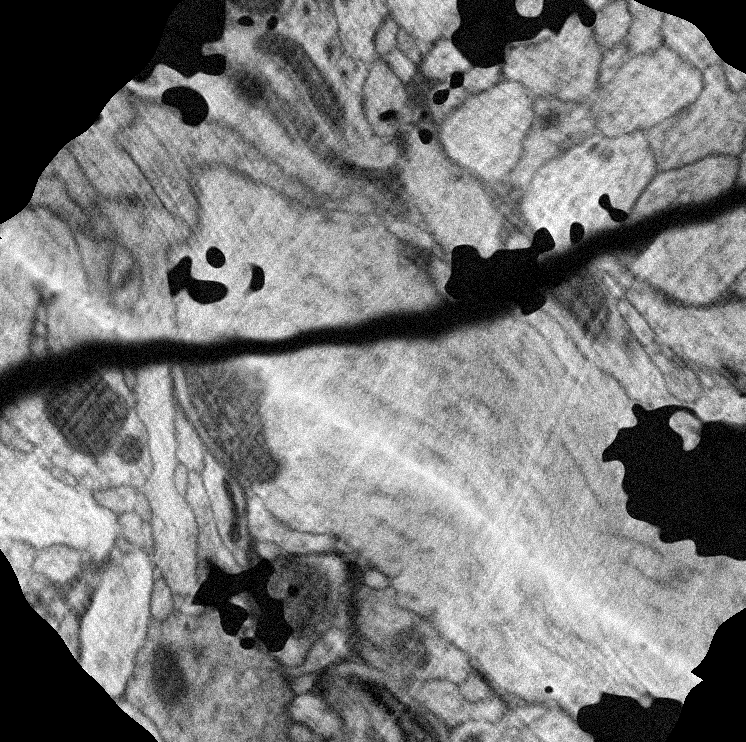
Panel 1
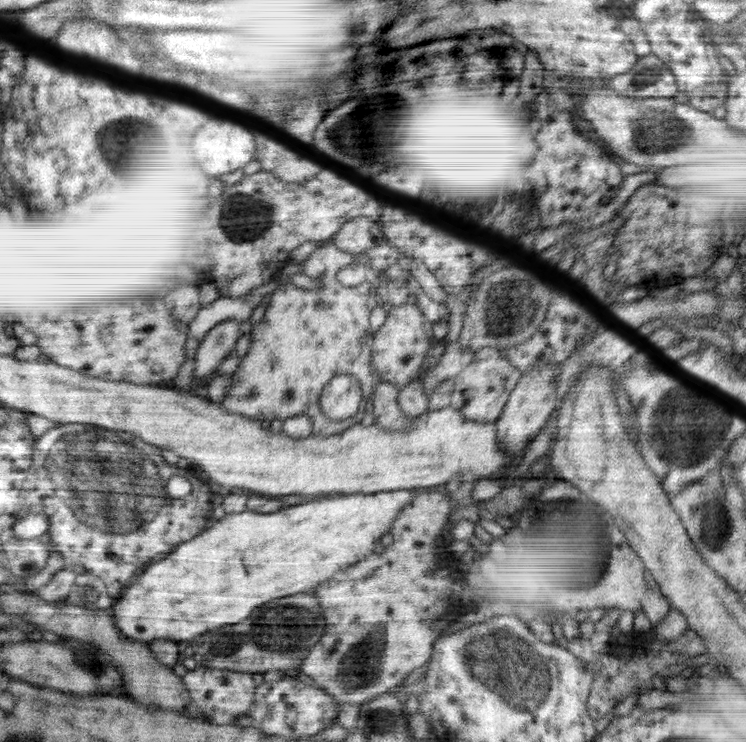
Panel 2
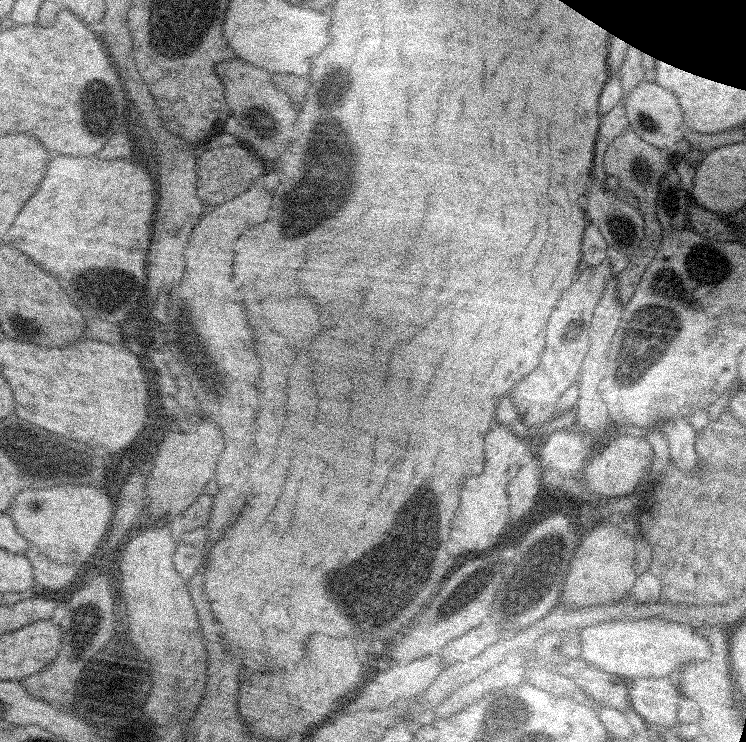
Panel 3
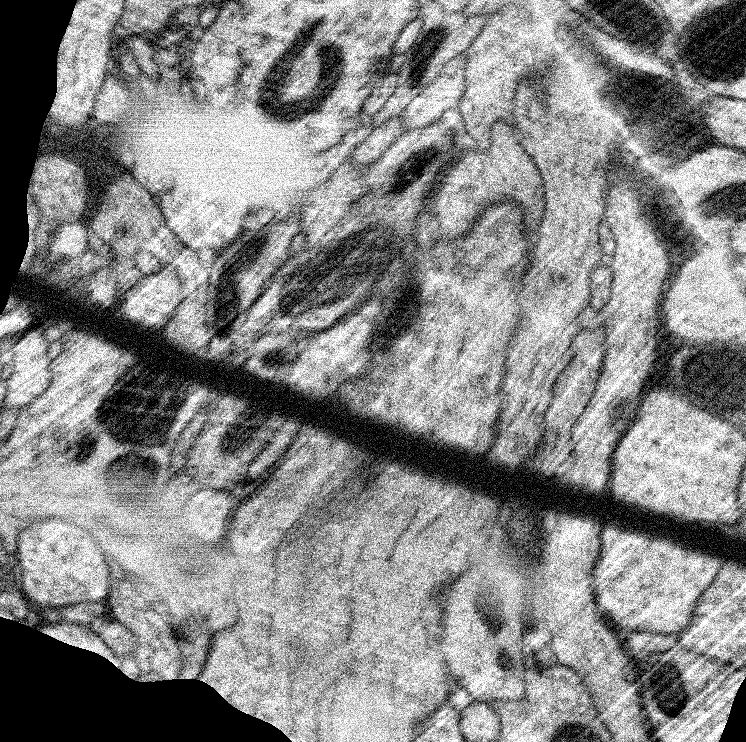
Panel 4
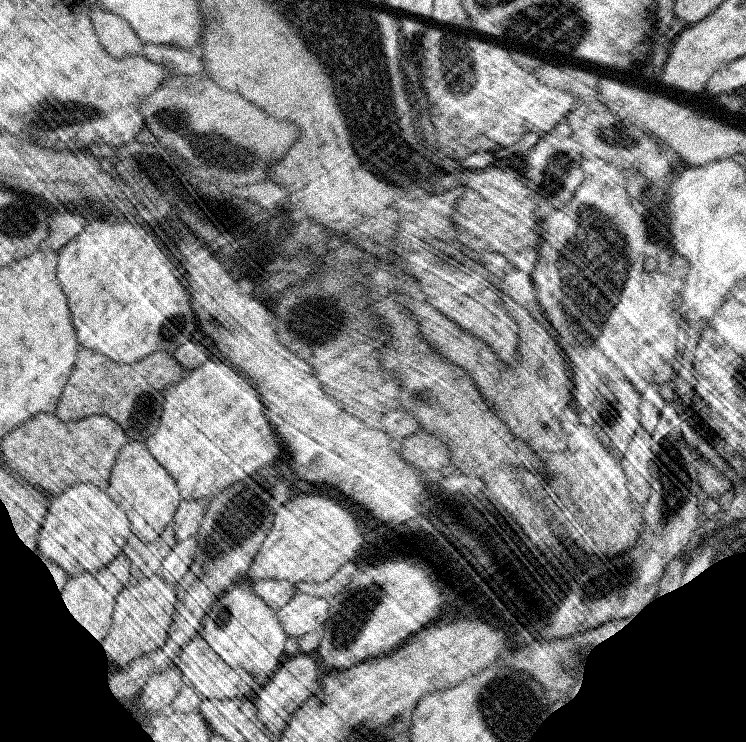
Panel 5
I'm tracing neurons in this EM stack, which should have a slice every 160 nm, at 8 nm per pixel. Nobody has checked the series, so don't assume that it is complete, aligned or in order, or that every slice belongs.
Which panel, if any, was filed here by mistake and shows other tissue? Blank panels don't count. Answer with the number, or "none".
2

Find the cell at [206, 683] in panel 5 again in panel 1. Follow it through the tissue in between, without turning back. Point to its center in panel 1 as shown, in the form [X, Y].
[561, 64]

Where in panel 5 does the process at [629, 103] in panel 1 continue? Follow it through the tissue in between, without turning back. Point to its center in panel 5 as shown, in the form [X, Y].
[147, 498]

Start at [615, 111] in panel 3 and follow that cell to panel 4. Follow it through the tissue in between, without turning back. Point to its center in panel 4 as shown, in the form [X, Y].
[157, 649]

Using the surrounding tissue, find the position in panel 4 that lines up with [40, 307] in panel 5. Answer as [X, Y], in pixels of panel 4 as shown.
[711, 611]

